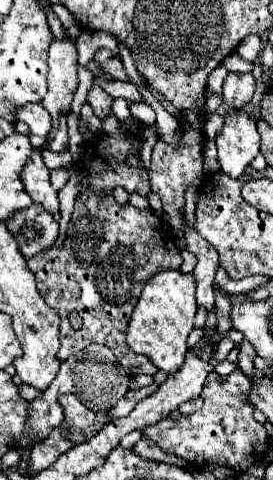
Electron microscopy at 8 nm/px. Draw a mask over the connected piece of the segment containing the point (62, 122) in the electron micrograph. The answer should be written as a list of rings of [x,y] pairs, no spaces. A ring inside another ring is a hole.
[[[60,113],[60,117],[58,117],[58,129],[54,131],[52,139],[48,141],[48,149],[52,153],[64,153],[64,151],[68,151],[68,125],[66,125],[66,121],[68,121],[68,113]]]

